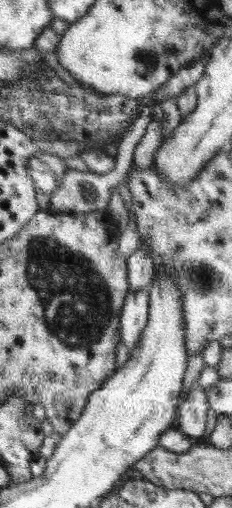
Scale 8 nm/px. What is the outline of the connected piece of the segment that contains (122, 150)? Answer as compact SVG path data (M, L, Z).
M149 102L137 116L129 131L119 140L119 153L117 154L117 161L115 168L104 174L95 173L91 171L75 171L75 169L68 169L65 172L64 179L61 181L60 187L50 195L50 203L48 208L53 212L64 212L71 214L91 213L95 211L107 210L109 205L109 198L111 198L111 190L118 184L124 182L124 179L131 169L132 159L135 147L137 147L141 137L147 131L149 120L151 120L152 109L154 103Z

